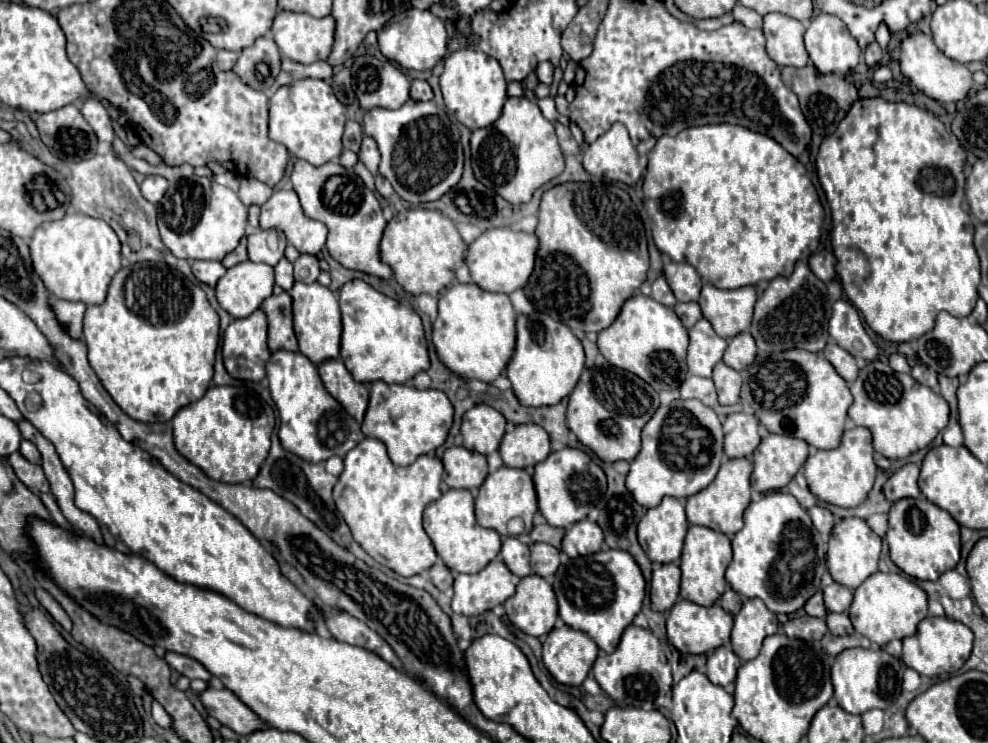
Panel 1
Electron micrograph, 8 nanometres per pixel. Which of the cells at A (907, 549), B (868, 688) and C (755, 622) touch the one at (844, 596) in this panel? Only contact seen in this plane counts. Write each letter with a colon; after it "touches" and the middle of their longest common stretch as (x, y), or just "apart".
A: apart
B: apart
C: apart

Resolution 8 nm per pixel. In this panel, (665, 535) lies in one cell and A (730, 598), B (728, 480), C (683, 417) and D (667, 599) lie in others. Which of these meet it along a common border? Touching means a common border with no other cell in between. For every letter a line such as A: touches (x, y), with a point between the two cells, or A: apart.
A: apart
B: touches (685, 513)
C: touches (663, 497)
D: touches (666, 562)

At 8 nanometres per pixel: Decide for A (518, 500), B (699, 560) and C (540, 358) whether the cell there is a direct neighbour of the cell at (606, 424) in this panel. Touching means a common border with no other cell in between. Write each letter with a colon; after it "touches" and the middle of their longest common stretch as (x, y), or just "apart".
A: apart
B: apart
C: touches (576, 382)

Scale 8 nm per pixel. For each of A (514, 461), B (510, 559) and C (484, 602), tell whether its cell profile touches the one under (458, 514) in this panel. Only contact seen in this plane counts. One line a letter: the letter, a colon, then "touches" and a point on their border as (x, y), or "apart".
A: apart
B: touches (500, 546)
C: touches (483, 567)

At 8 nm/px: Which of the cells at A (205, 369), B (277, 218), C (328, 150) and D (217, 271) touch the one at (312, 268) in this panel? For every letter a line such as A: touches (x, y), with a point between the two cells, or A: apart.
A: apart
B: touches (311, 254)
C: apart
D: apart

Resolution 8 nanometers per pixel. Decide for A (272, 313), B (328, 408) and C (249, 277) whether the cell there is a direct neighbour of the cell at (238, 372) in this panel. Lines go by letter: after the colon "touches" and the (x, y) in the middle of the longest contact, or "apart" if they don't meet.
A: touches (267, 329)
B: touches (265, 366)
C: touches (247, 315)

